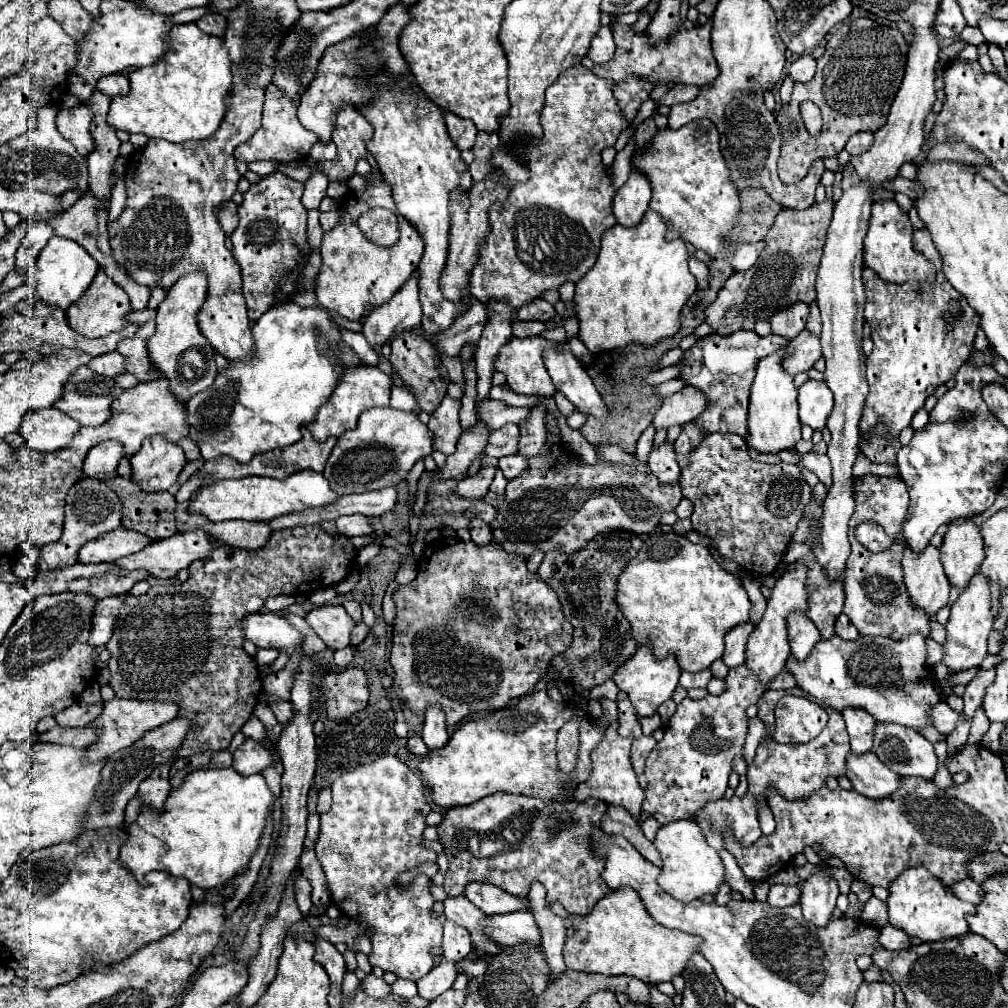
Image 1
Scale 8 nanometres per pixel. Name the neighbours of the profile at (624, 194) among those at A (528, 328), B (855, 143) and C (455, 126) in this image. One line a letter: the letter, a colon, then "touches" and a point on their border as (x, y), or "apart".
A: apart
B: apart
C: apart

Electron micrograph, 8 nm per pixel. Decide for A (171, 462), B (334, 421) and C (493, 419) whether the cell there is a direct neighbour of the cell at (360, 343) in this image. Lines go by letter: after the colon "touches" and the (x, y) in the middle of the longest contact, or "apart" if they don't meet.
A: apart
B: touches (368, 364)
C: apart

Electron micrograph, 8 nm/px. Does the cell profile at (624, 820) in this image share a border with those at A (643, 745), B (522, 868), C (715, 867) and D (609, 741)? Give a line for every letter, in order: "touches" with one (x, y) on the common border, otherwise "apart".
A: apart
B: touches (604, 816)
C: touches (659, 853)
D: touches (626, 809)

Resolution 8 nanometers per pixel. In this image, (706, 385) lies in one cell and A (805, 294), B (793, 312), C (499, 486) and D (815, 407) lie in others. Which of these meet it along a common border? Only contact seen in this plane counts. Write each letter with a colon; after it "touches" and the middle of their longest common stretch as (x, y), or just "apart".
A: touches (734, 332)
B: touches (780, 336)
C: apart
D: apart

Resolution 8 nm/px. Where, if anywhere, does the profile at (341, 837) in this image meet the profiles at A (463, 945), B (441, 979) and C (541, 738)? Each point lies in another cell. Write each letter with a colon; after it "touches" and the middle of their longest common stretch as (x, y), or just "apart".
A: touches (441, 935)
B: touches (427, 973)
C: touches (425, 784)

